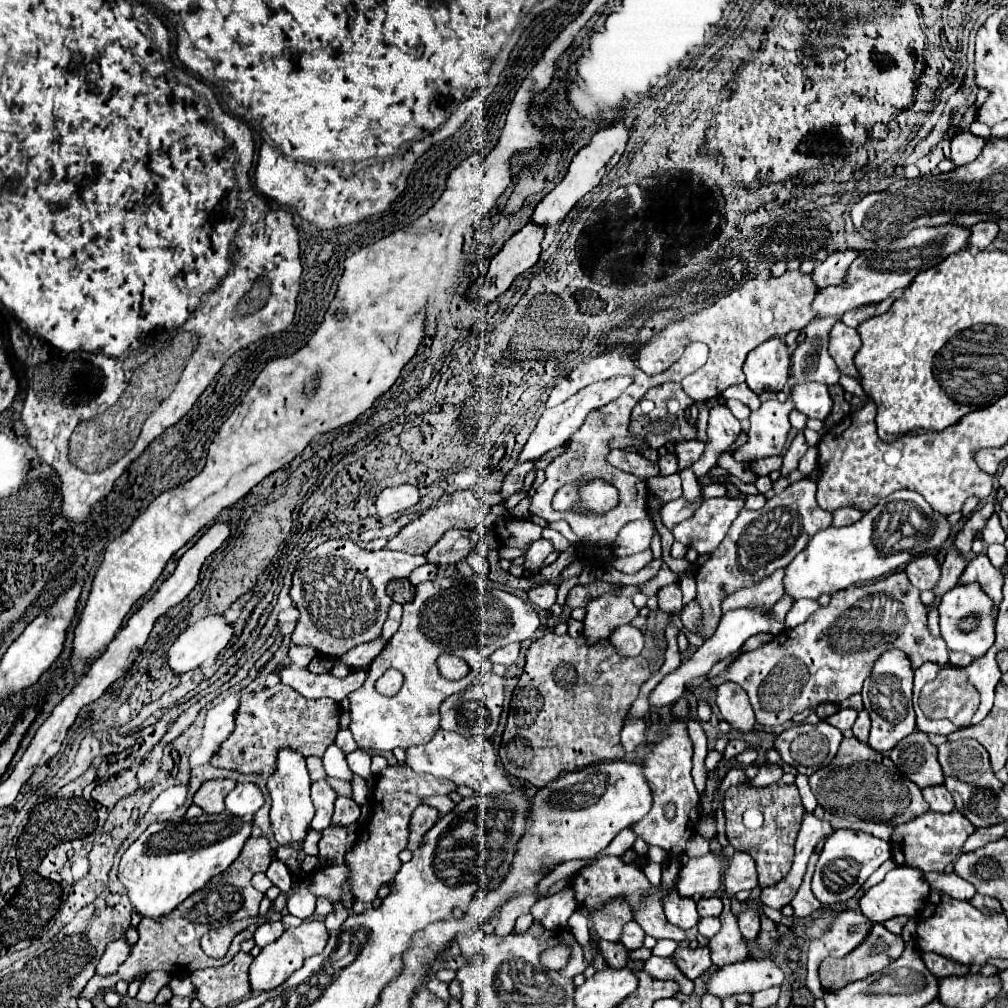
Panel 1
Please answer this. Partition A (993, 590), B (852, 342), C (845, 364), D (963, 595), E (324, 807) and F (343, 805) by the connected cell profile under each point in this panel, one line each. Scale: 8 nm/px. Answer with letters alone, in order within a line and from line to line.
A
B C
D
E
F

